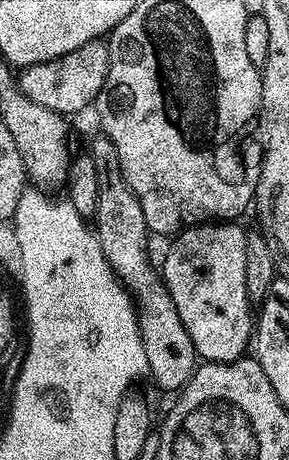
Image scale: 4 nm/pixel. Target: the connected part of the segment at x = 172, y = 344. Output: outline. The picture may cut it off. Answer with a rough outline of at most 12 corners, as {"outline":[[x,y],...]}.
{"outline":[[97,134],[94,231],[134,295],[151,379],[183,389],[198,367],[146,214],[114,142]]}

